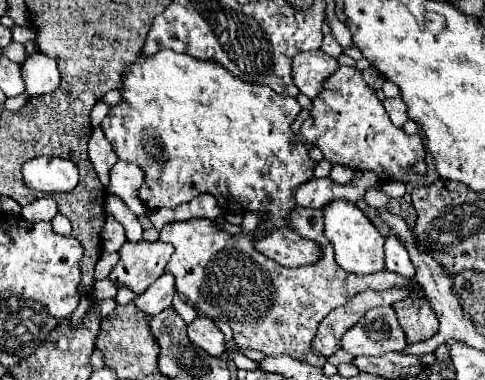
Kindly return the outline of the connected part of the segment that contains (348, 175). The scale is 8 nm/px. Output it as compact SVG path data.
M334 165L332 167L332 173L330 173L330 179L336 181L336 183L346 183L354 177L354 171L350 167L342 167L342 165Z

